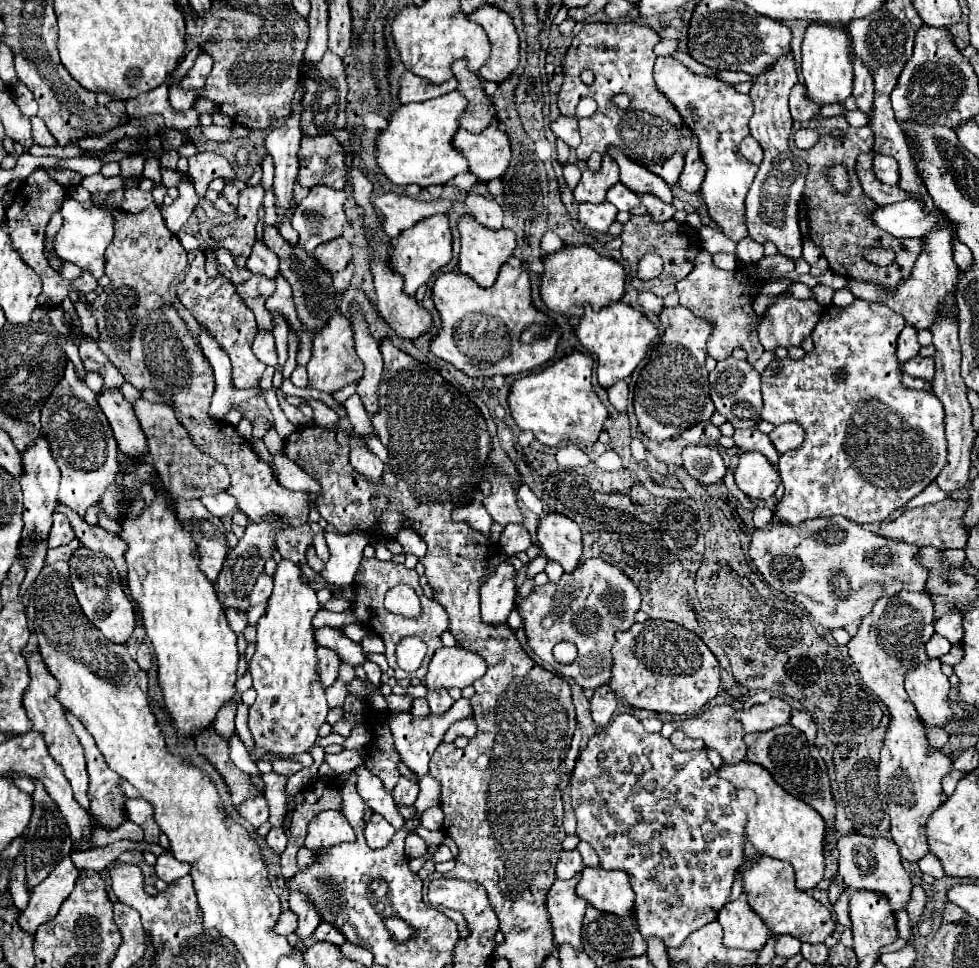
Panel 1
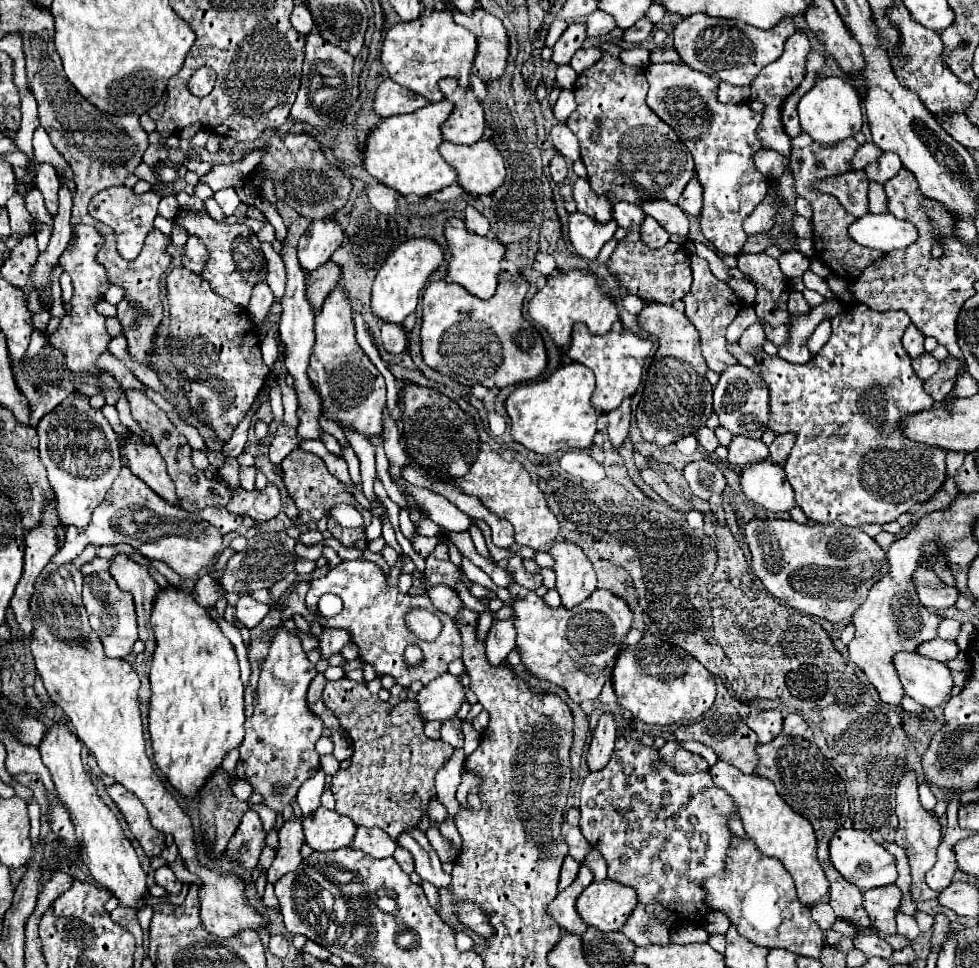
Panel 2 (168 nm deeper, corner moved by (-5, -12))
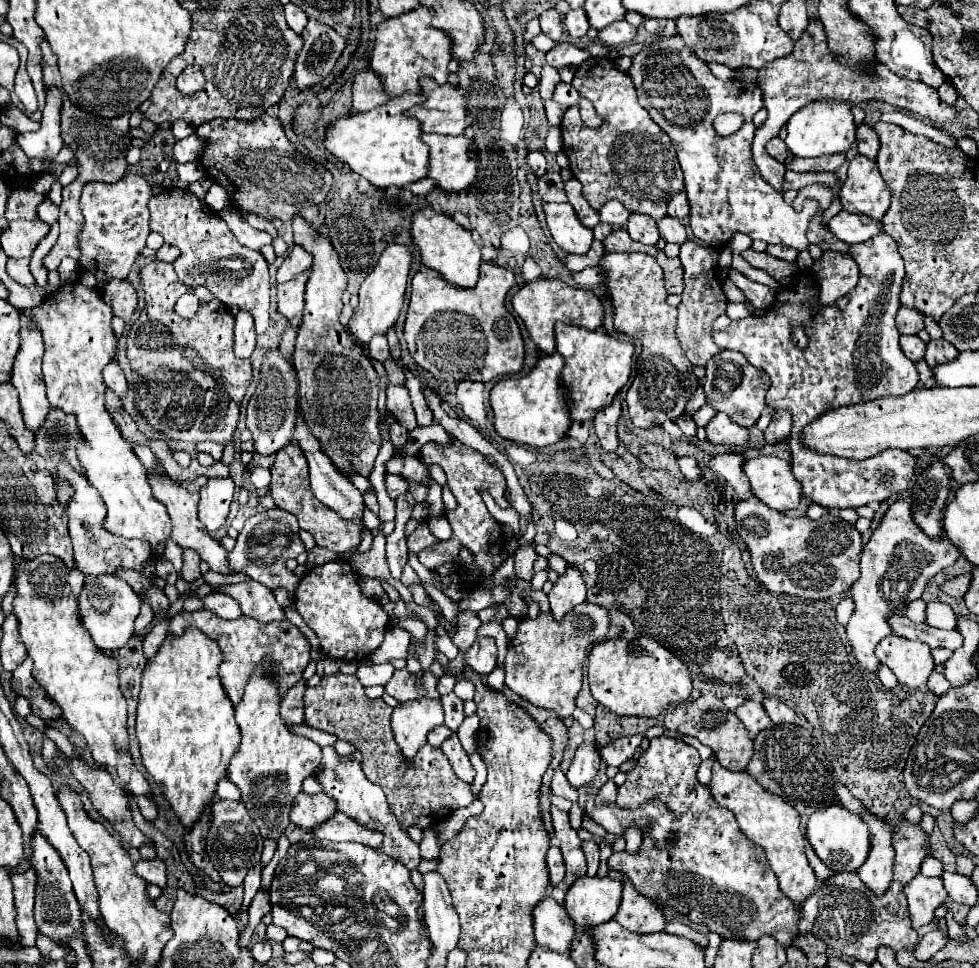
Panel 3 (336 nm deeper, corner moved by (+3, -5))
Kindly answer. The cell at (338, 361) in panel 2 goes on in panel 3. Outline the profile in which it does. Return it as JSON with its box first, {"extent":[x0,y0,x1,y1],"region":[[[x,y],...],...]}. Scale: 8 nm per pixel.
{"extent":[291,215,381,477],"region":[[[295,215],[291,225],[295,245],[301,245],[313,255],[311,275],[305,287],[303,321],[297,331],[293,353],[293,367],[299,379],[299,407],[309,431],[317,437],[321,451],[325,451],[337,471],[347,477],[353,473],[369,477],[381,449],[377,411],[379,375],[365,351],[349,339],[345,327],[339,323],[339,313],[343,309],[341,295],[347,287],[347,275],[341,269],[331,241],[301,215]]]}

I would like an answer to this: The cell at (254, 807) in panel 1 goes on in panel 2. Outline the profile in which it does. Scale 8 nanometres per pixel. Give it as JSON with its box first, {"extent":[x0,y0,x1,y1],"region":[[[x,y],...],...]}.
{"extent":[227,810,265,870],"region":[[[247,810],[227,846],[227,856],[235,858],[241,868],[253,870],[259,862],[263,846],[265,846],[265,830],[261,818],[257,816],[257,812]]]}

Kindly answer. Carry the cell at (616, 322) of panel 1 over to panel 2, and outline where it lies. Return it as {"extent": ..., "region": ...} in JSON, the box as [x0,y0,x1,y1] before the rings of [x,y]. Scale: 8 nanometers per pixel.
{"extent":[567,322,653,412],"region":[[[579,322],[573,326],[573,340],[571,340],[571,348],[567,350],[567,356],[593,370],[597,378],[597,388],[593,392],[591,402],[595,408],[603,408],[601,412],[611,412],[623,402],[623,398],[633,396],[637,392],[641,384],[643,364],[651,348],[653,348],[651,340],[639,338],[627,328],[621,332],[611,330],[607,334],[591,334],[589,328],[583,322]]]}

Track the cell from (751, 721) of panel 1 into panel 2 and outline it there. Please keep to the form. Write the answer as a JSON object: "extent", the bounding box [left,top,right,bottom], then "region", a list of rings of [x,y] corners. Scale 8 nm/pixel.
{"extent":[747,710,783,744],"region":[[[763,710],[757,716],[749,716],[747,726],[757,734],[761,744],[767,744],[783,732],[783,714],[781,710]]]}

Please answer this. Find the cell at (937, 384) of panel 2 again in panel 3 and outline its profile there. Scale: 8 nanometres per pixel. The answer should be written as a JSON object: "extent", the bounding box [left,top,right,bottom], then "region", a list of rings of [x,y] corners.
{"extent":[925,339,959,367],"region":[[[935,339],[927,343],[927,351],[925,351],[925,361],[929,367],[933,367],[933,363],[945,363],[945,359],[955,359],[959,355],[959,351],[945,339]]]}

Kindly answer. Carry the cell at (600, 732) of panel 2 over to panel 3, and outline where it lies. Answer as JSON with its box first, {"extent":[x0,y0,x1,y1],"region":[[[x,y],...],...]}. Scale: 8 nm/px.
{"extent":[567,743,601,789],"region":[[[583,743],[577,749],[577,755],[575,755],[575,759],[573,759],[573,763],[567,771],[569,785],[575,787],[575,789],[587,787],[595,779],[599,765],[601,765],[601,761],[597,759],[597,747]]]}

